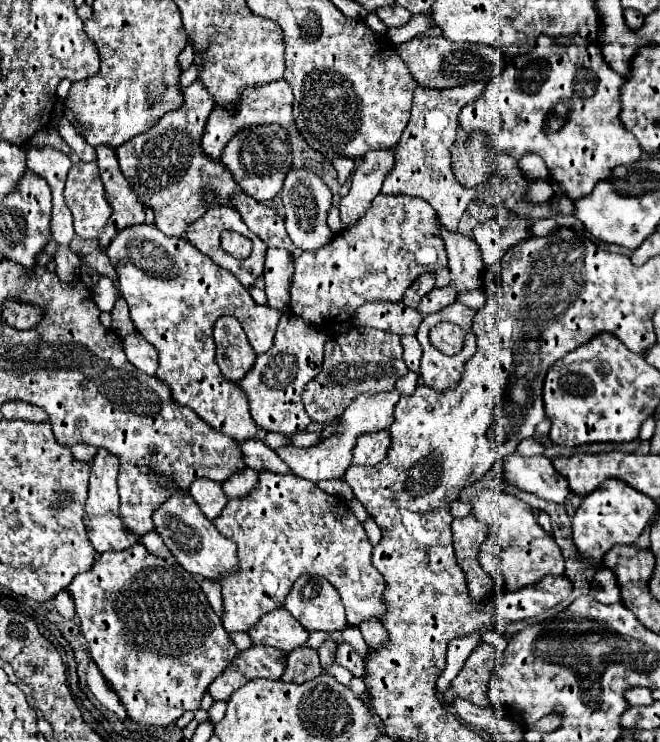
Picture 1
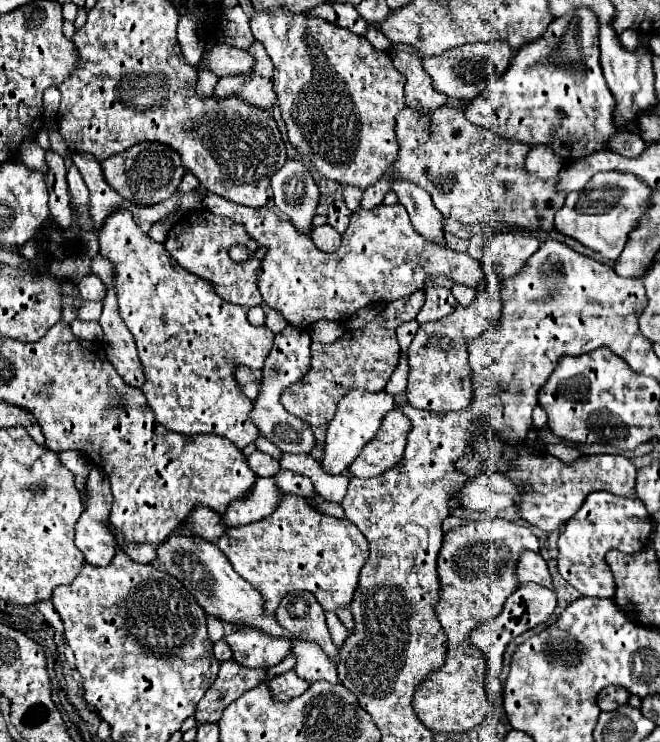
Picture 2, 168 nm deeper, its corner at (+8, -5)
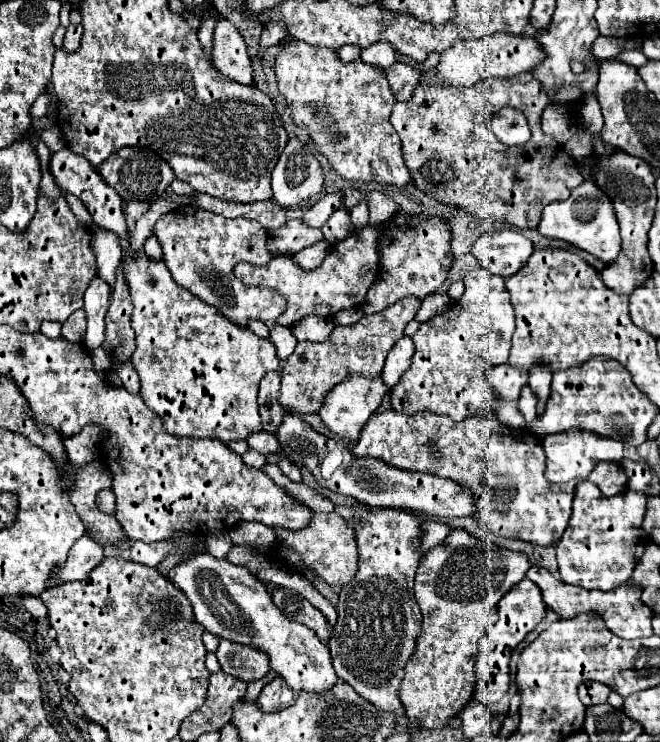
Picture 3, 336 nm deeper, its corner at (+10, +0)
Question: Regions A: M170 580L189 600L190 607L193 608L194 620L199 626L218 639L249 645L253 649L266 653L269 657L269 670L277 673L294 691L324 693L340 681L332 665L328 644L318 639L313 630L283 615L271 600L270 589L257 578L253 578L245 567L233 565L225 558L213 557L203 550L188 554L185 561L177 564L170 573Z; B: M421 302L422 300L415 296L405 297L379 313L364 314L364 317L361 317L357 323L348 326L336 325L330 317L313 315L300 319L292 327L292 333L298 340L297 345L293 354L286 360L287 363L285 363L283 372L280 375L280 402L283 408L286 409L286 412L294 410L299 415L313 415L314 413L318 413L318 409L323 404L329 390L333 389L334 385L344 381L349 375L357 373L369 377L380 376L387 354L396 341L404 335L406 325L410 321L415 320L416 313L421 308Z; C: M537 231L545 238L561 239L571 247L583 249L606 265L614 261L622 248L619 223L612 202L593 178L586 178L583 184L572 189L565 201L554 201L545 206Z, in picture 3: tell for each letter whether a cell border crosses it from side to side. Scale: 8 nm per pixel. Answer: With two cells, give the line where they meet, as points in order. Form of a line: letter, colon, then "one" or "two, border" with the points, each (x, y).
A: one
B: two, border (336, 325), (323, 341), (303, 340), (298, 342)
C: one

